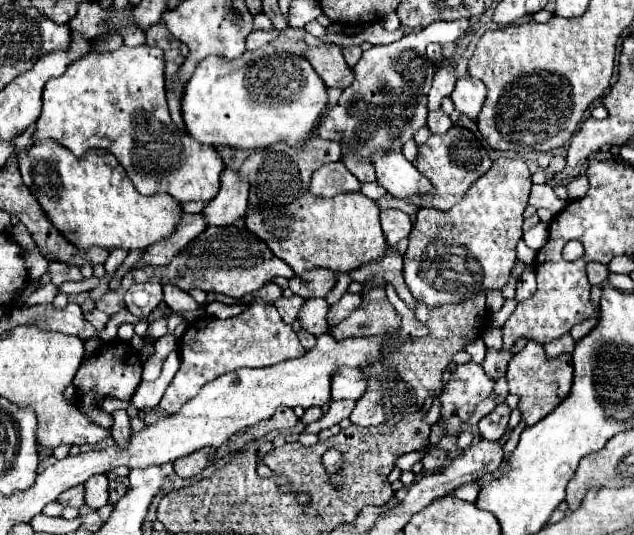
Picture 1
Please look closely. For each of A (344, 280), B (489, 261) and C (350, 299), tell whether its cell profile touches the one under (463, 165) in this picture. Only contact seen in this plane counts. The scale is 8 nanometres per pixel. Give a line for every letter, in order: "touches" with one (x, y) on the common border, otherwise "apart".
A: apart
B: touches (461, 196)
C: apart

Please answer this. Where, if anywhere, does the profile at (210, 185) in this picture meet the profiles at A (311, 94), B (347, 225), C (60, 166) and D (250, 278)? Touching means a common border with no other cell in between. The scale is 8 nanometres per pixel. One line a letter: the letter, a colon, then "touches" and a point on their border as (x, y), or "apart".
A: touches (203, 142)
B: apart
C: touches (117, 161)
D: apart

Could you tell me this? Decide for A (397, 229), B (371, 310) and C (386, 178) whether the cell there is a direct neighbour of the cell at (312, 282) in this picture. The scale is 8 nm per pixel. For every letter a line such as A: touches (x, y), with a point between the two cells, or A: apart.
A: apart
B: apart
C: apart

